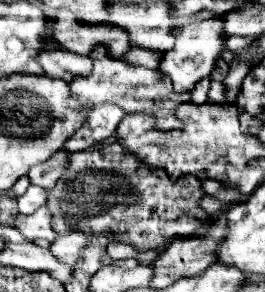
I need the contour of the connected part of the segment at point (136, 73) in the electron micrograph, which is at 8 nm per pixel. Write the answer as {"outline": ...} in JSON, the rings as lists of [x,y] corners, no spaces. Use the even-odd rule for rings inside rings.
{"outline":[[[94,48],[90,56],[94,58],[94,68],[88,76],[74,76],[74,80],[70,82],[68,108],[84,110],[98,102],[112,100],[126,114],[142,112],[154,116],[158,130],[182,128],[182,122],[176,118],[176,108],[182,102],[190,102],[190,94],[172,92],[172,84],[168,84],[168,80],[164,80],[164,76],[160,76],[160,72],[156,70],[148,70],[144,66],[128,66],[112,56],[104,56],[104,48]]]}

